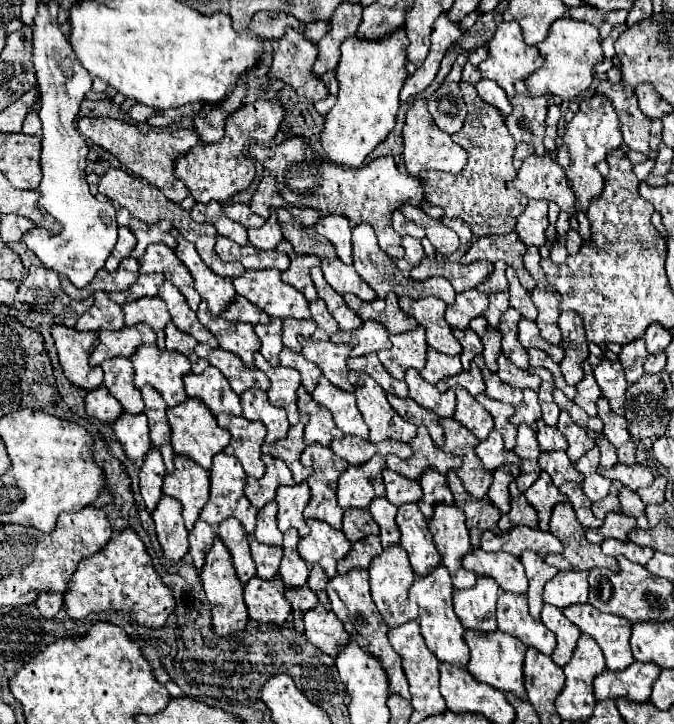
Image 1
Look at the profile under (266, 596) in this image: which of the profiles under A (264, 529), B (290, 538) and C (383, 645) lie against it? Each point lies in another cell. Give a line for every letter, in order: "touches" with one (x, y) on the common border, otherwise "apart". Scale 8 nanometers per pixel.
A: apart
B: touches (282, 579)
C: apart

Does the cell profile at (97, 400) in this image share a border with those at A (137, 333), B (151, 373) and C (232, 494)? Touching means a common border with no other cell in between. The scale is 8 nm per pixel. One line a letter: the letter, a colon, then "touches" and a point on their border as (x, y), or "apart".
A: apart
B: apart
C: apart

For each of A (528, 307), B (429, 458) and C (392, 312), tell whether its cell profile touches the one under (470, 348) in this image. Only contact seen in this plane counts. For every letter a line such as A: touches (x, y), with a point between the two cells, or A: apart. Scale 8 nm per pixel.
A: apart
B: apart
C: apart

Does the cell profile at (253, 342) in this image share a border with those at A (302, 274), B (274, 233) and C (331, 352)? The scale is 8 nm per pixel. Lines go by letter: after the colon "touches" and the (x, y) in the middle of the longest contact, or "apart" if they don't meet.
A: apart
B: apart
C: apart

